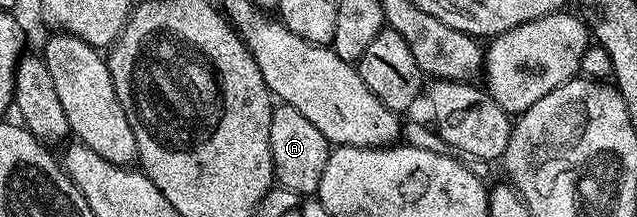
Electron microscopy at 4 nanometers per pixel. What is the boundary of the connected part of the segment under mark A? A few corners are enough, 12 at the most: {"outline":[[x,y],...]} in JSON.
{"outline":[[275,105],[277,185],[317,195],[332,144],[296,108]]}

